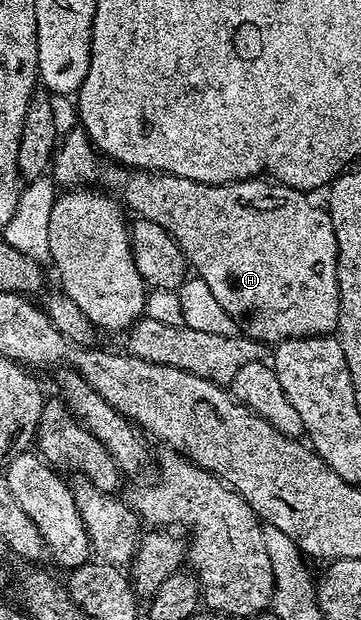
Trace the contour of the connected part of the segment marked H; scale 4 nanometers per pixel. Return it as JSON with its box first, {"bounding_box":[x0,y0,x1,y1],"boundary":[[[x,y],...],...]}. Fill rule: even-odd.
{"bounding_box":[50,126,340,342],"boundary":[[[75,126],[62,136],[54,149],[51,159],[50,175],[57,185],[65,189],[72,190],[77,186],[95,186],[108,194],[115,194],[129,209],[136,211],[135,215],[142,220],[158,222],[162,230],[169,232],[180,244],[180,249],[184,252],[185,261],[189,265],[196,267],[195,275],[205,280],[206,285],[210,286],[210,291],[218,300],[222,309],[232,316],[239,323],[247,335],[253,340],[261,342],[279,342],[281,340],[291,340],[293,336],[326,336],[337,331],[340,322],[340,291],[338,290],[338,274],[336,273],[336,239],[334,238],[334,226],[327,211],[315,208],[308,201],[309,197],[296,188],[291,188],[281,184],[272,178],[253,178],[251,180],[235,180],[229,184],[203,184],[194,182],[190,178],[172,176],[169,172],[157,172],[155,170],[133,170],[103,154],[96,145],[92,143],[87,132],[83,127]]]}

